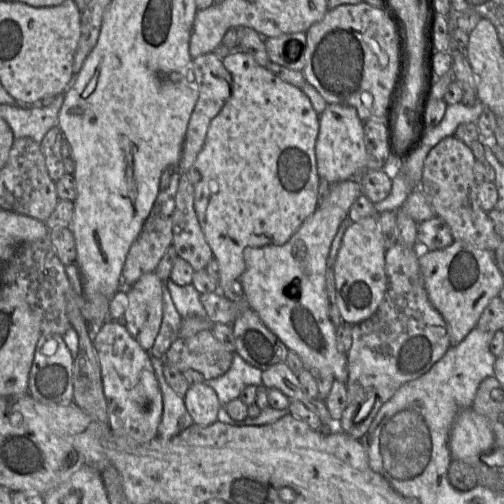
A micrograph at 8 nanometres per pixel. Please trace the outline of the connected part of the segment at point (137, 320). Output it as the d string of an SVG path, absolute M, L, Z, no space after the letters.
M155 272L142 275L127 289L128 304L123 324L130 335L149 352L159 332L163 316L164 282Z

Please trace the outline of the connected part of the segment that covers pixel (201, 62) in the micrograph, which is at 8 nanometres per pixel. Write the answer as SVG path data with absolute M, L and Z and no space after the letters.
M213 52L192 59L191 82L196 82L199 97L190 116L180 161L176 167L181 174L187 174L201 151L211 120L219 114L232 93L232 77L223 65L222 58Z

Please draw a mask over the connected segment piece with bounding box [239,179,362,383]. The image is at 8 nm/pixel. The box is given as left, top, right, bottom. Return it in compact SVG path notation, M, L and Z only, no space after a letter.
M358 179L332 183L328 198L302 223L285 244L244 249L245 271L239 278L244 297L250 308L255 311L266 327L286 345L288 350L298 354L304 368L329 369L336 380L344 383L348 378L347 354L338 349L336 327L327 312L325 276L331 243L342 221L348 218L350 207L360 195L362 195L362 189Z

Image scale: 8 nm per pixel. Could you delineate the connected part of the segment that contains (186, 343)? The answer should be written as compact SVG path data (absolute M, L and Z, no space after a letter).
M202 330L188 338L177 338L163 358L163 362L177 368L181 373L192 369L202 374L205 381L225 374L233 360L233 353L216 339L211 330Z

